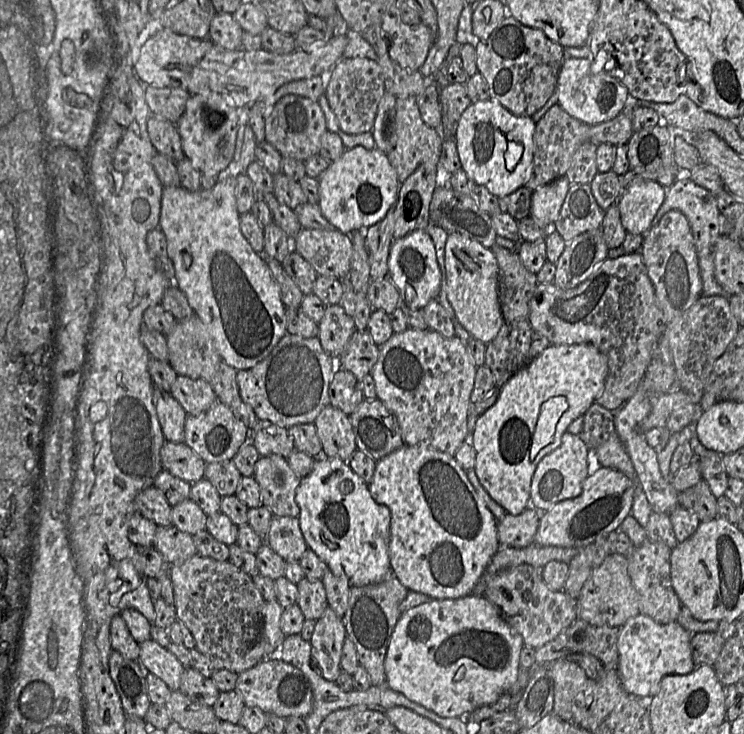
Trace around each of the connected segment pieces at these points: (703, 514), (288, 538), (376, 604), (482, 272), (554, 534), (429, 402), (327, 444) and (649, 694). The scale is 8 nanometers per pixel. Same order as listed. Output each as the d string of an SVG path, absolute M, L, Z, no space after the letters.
M704 480L679 493L678 505L694 513L700 522L708 522L718 517L717 498Z
M273 517L265 543L285 561L298 561L309 549L298 517Z
M394 574L378 583L351 587L343 621L347 637L355 645L359 664L367 671L373 686L386 686L385 657L391 635L401 616L399 606L408 591Z
M449 233L445 246L447 298L459 323L485 344L499 333L505 321L498 295L498 263L491 249L459 233Z
M599 467L588 475L578 497L563 500L549 511L541 512L543 515L534 544L578 549L606 537L611 532L620 531L620 524L631 515L633 497L634 485L628 477L617 470Z
M408 328L404 332L394 333L388 341L378 346L379 357L371 372L377 399L396 416L404 444L429 445L454 456L468 435L467 418L477 369L466 344L456 336L445 338L430 329Z
M325 407L314 421L322 455L348 461L357 450L356 438L349 415L337 407Z
M638 614L620 627L617 641L619 662L617 673L624 690L643 698L653 698L666 675L686 675L697 666L690 648L692 634L677 621L659 624L649 616Z

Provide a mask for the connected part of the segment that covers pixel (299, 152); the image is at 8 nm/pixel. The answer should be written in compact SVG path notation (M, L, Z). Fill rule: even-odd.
M286 95L274 105L267 116L265 140L282 156L306 160L320 153L321 139L326 131L326 119L317 101Z

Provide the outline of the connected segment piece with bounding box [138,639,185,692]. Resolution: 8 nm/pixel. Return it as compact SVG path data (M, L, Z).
M152 639L140 643L138 662L147 673L160 678L172 692L179 690L185 667L167 648Z

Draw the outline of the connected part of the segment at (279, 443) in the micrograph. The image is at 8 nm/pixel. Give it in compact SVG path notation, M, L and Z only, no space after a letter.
M260 421L250 429L250 442L260 456L270 454L288 457L295 450L294 441L289 429L270 421Z

